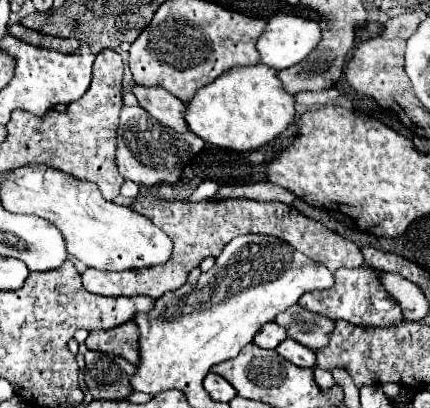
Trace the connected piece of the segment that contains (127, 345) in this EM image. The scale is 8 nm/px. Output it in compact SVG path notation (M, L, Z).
M125 322L113 330L89 332L85 344L89 350L117 354L131 364L139 364L139 330L135 322Z

